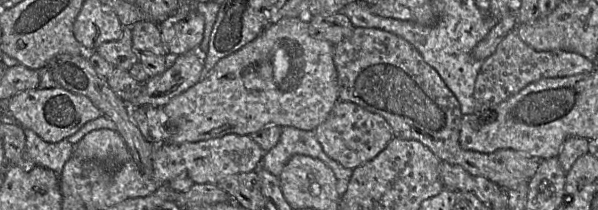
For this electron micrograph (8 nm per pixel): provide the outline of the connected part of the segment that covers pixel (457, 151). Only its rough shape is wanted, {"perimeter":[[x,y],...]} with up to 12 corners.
{"perimeter":[[355,27],[334,46],[339,101],[381,115],[505,191],[540,161],[459,143],[463,114],[405,39]]}

